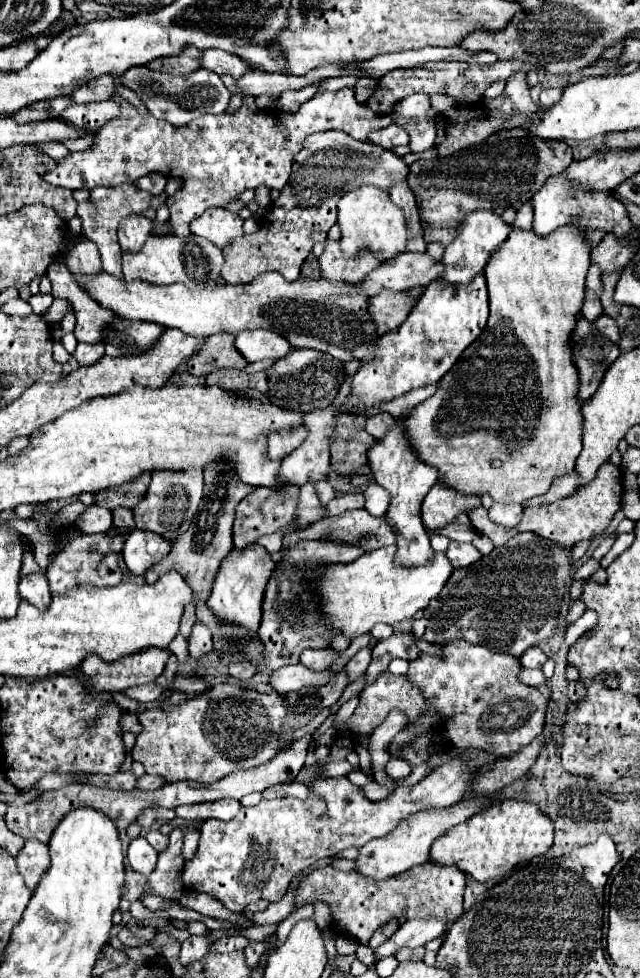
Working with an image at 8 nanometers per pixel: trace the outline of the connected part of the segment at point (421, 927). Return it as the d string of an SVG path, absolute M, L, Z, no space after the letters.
M407 919L399 929L375 949L375 961L385 957L395 957L399 949L409 947L415 949L419 945L425 945L431 939L437 939L441 933L445 933L447 921L423 921L423 919Z

